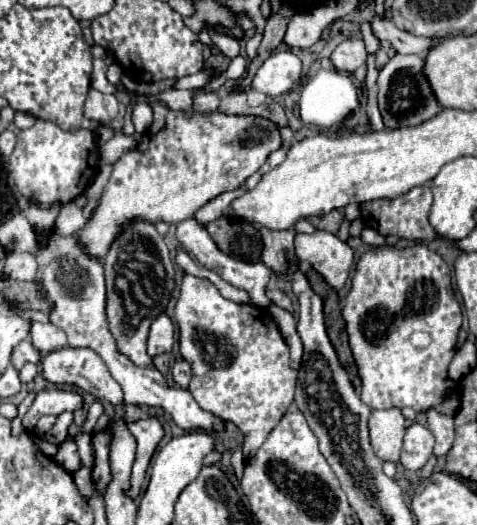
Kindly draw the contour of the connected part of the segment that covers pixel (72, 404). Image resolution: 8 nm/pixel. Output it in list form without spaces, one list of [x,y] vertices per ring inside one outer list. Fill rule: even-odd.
[[[42,390],[38,392],[32,408],[24,414],[22,418],[22,426],[26,430],[32,430],[38,422],[40,416],[44,414],[62,414],[62,412],[76,412],[78,408],[82,408],[82,394],[78,392],[68,392],[68,390]]]

